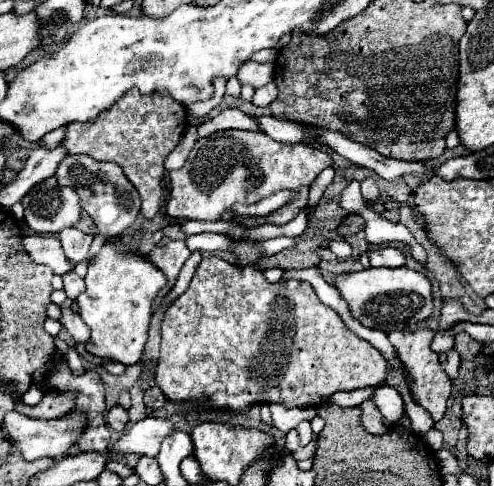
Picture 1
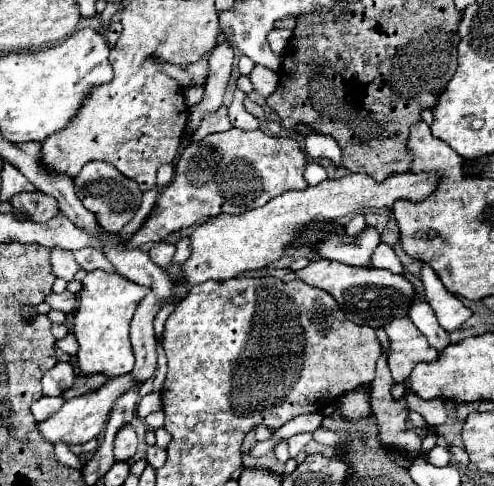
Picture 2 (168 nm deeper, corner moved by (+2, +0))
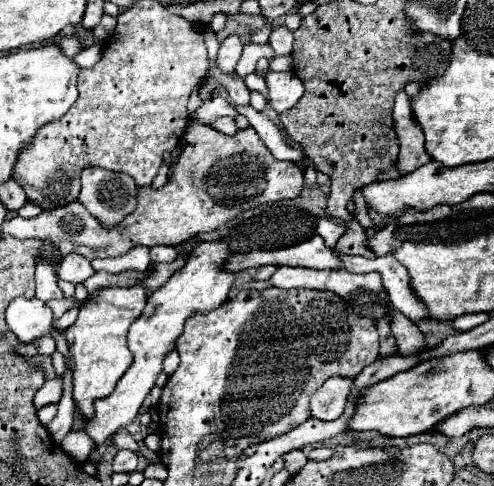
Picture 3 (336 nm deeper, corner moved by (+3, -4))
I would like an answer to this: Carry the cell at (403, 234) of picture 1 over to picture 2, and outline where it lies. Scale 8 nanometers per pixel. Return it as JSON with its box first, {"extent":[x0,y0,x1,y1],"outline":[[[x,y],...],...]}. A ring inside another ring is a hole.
{"extent":[421,265,471,331],"outline":[[[423,265],[421,281],[423,281],[423,287],[425,287],[425,299],[433,307],[433,311],[439,319],[439,325],[445,331],[459,329],[471,317],[471,309],[465,307],[459,301],[459,297],[445,291],[445,287],[441,285],[439,277],[431,271],[431,267]]]}

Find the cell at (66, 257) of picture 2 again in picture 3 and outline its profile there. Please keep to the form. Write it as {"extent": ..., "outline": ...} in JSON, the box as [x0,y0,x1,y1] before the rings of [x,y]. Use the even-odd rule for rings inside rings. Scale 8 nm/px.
{"extent":[58,253,94,283],"outline":[[[68,253],[62,257],[60,269],[58,269],[58,277],[70,283],[84,283],[90,275],[94,275],[90,261],[76,255],[76,253]]]}

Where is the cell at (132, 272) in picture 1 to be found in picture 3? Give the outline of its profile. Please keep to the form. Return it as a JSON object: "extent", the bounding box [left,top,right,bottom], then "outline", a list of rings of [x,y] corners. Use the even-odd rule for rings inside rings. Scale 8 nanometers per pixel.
{"extent":[64,285,148,419],"outline":[[[142,285],[120,289],[120,287],[100,287],[90,293],[90,297],[80,307],[80,315],[74,325],[64,331],[70,349],[70,369],[74,375],[74,401],[86,419],[94,415],[92,401],[106,397],[114,391],[118,379],[132,365],[132,355],[126,347],[126,335],[130,323],[144,311],[148,293]]]}

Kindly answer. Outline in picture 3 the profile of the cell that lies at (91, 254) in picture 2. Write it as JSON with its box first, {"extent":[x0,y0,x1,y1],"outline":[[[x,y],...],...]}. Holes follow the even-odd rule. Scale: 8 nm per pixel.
{"extent":[92,247,150,273],"outline":[[[132,247],[126,255],[116,259],[94,259],[92,261],[94,271],[108,271],[108,273],[122,273],[122,271],[146,271],[150,267],[150,255],[148,247]]]}

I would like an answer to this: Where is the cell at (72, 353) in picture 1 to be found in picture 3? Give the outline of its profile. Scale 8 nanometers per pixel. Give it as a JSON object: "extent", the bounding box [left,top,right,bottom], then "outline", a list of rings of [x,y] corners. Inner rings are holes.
{"extent":[34,377,62,407],"outline":[[[60,377],[48,379],[38,389],[38,393],[34,397],[34,405],[36,407],[42,407],[42,405],[48,405],[48,403],[58,403],[60,401],[60,395],[62,395],[62,379]]]}

